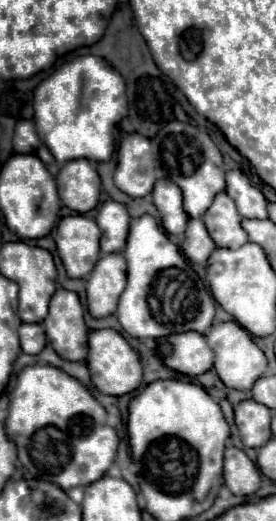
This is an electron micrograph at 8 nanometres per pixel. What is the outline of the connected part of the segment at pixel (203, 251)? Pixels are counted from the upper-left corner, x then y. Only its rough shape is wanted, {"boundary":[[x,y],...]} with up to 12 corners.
{"boundary":[[190,219],[184,257],[206,265],[216,245],[200,219]]}

